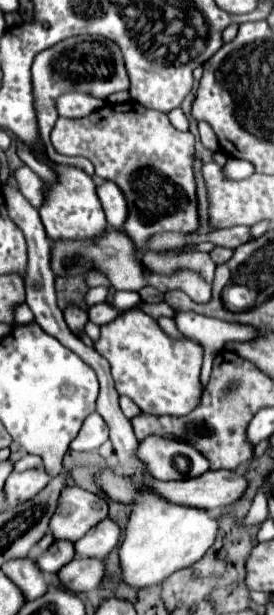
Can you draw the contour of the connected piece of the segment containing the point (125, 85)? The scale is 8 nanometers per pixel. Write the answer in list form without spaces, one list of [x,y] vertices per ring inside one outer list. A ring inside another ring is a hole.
[[[73,36],[57,46],[43,50],[35,62],[33,62],[33,88],[35,88],[35,108],[37,108],[37,120],[39,120],[39,130],[41,130],[41,140],[47,148],[47,154],[55,158],[57,162],[77,166],[85,170],[89,176],[93,176],[93,164],[87,158],[71,158],[59,154],[51,146],[50,134],[55,126],[57,110],[55,110],[55,100],[71,90],[81,90],[87,94],[93,94],[97,98],[107,98],[113,92],[119,90],[129,90],[129,74],[125,70],[125,60],[119,50],[119,46],[113,40],[107,40],[103,36]]]

